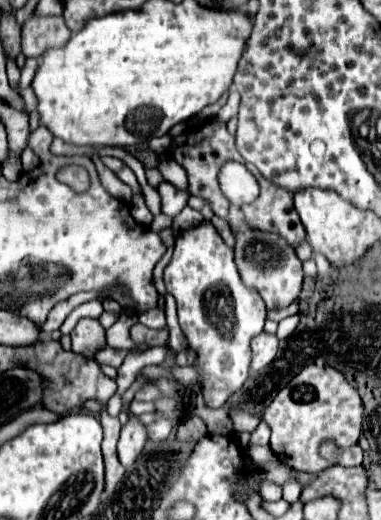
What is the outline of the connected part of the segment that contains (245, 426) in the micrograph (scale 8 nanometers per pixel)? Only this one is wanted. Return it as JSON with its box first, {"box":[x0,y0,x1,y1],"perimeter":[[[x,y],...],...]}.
{"box":[232,408,260,432],"perimeter":[[[234,408],[232,410],[232,422],[234,422],[234,430],[238,430],[238,432],[252,432],[260,424],[260,418],[254,418],[252,414]]]}

